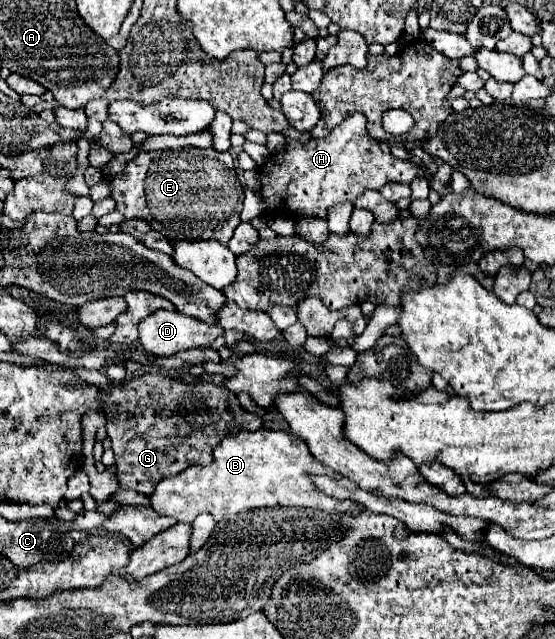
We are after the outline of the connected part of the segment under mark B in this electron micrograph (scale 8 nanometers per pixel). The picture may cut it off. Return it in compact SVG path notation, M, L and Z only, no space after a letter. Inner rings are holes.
M265 427L257 431L239 431L237 435L225 437L225 441L215 447L213 457L213 463L207 467L191 465L179 475L161 479L151 495L151 507L181 523L191 523L201 513L211 513L215 521L223 521L241 511L275 505L311 507L325 513L349 513L357 507L353 501L339 501L315 487L311 475L327 475L331 479L341 479L343 475L317 463L305 441L291 433Z

